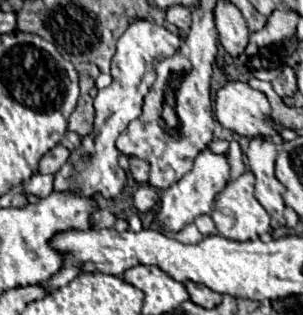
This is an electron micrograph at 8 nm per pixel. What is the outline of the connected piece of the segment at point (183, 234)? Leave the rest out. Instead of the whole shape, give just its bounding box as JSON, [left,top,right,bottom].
[174,225,202,243]

